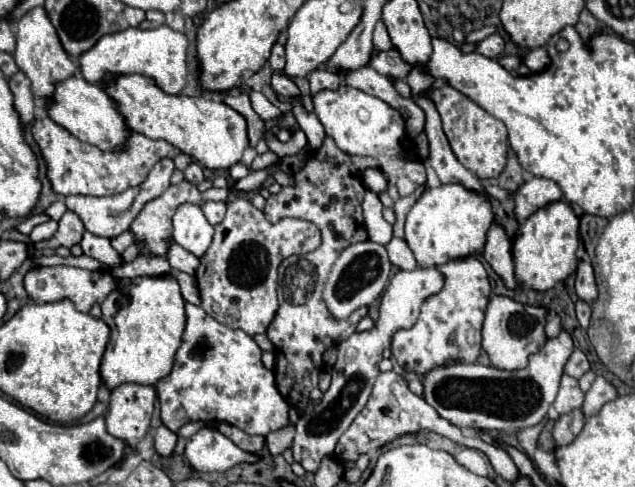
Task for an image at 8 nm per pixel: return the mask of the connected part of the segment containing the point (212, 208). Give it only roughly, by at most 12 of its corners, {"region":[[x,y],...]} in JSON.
{"region":[[205,202],[205,218],[217,226],[225,216],[225,202]]}

